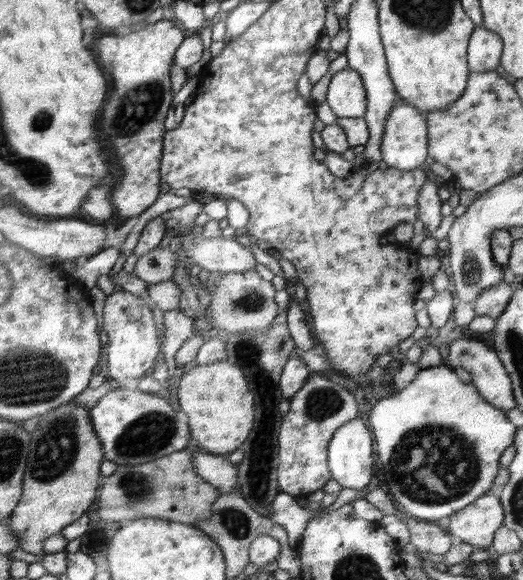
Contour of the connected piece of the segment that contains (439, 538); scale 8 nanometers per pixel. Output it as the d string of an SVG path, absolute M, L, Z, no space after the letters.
M408 517L405 520L410 532L409 543L413 544L420 554L444 554L455 543L454 537L436 522L422 521L412 517Z

